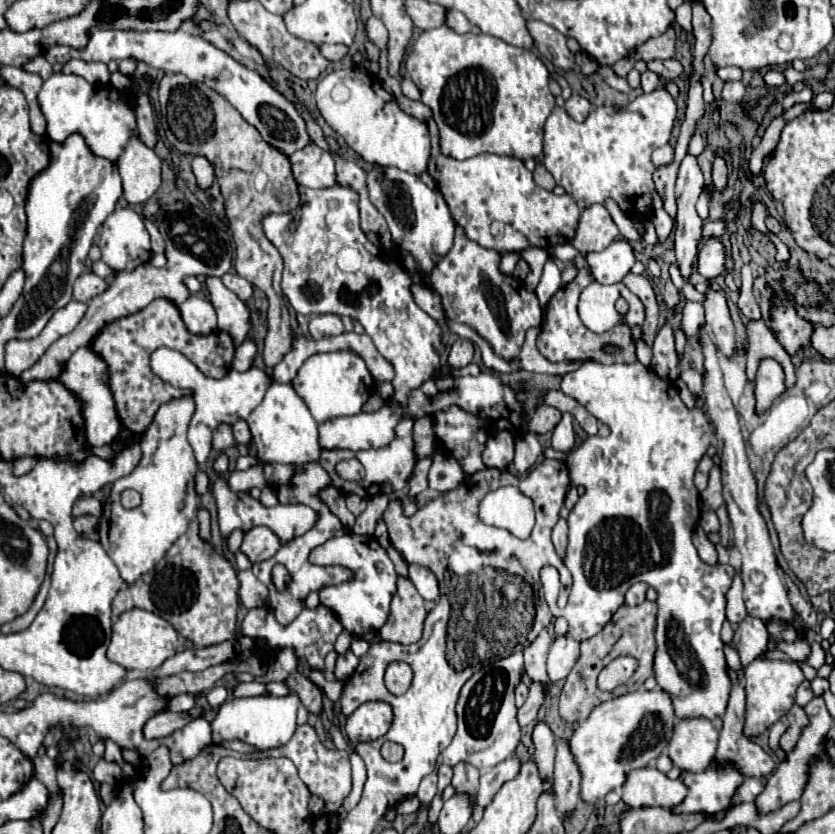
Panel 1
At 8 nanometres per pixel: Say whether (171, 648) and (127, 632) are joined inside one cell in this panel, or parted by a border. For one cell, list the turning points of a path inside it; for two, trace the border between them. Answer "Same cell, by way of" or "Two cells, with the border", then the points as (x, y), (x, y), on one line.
Same cell, by way of (151, 657)

